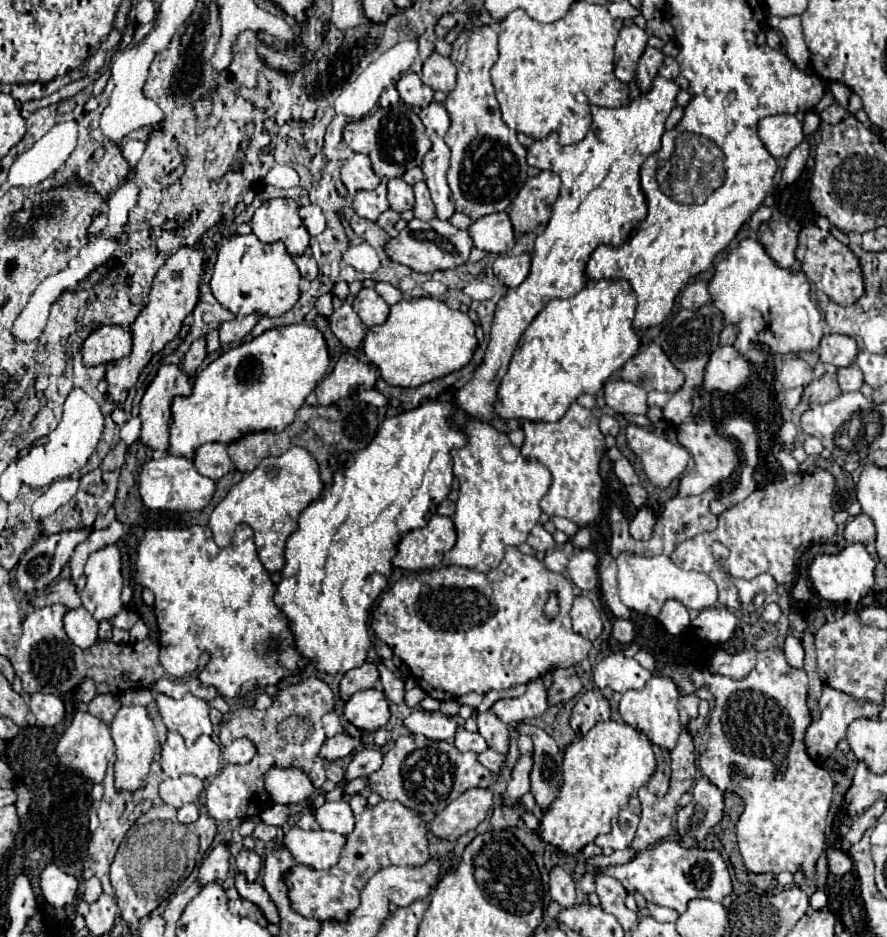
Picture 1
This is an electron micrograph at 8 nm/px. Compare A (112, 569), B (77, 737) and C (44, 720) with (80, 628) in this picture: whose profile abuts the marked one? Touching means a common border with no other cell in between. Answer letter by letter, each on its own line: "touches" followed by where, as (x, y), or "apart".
A: touches (91, 614)
B: apart
C: apart

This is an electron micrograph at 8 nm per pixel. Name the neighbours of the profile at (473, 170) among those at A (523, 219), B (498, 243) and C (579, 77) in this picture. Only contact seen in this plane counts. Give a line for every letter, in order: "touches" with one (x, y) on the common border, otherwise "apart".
A: touches (517, 194)
B: touches (490, 214)
C: touches (494, 86)

